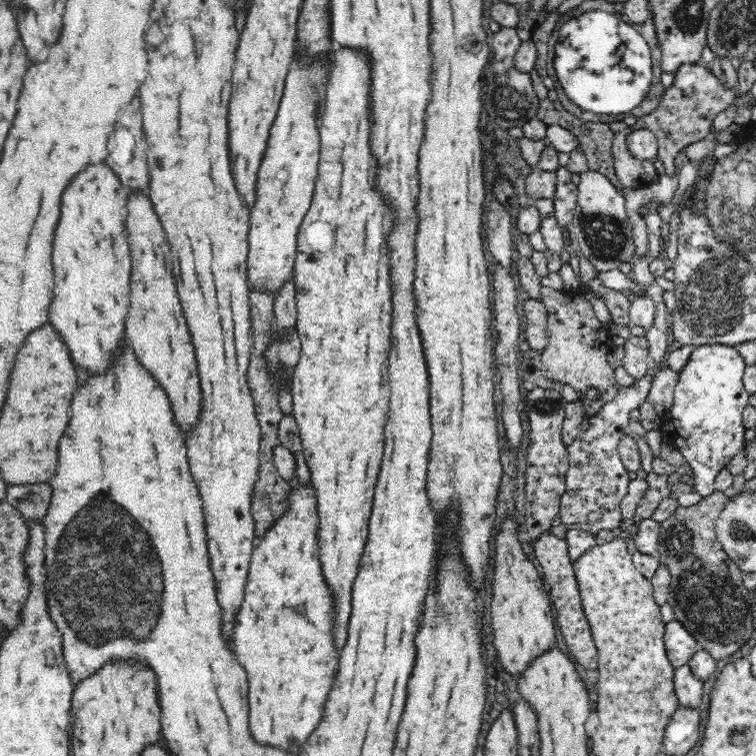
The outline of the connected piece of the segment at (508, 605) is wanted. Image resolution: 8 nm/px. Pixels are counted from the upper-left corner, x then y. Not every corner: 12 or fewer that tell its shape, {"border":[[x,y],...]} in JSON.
{"border":[[509,518],[496,536],[490,616],[512,676],[555,644],[549,591]]}

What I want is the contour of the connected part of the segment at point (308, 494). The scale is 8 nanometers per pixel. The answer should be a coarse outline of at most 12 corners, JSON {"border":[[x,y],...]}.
{"border":[[310,483],[256,543],[233,651],[299,754],[339,668]]}

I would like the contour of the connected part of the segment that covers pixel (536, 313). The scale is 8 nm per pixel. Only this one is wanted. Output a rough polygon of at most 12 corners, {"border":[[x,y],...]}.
{"border":[[530,298],[524,310],[525,347],[547,344],[547,310]]}

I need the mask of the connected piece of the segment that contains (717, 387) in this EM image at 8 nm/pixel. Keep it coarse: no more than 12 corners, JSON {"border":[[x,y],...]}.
{"border":[[695,347],[670,438],[703,498],[744,444],[744,359]]}

